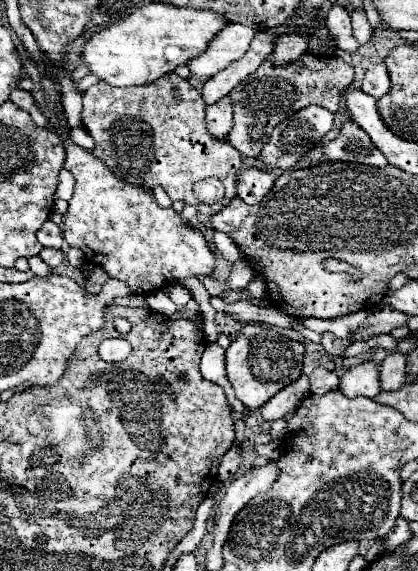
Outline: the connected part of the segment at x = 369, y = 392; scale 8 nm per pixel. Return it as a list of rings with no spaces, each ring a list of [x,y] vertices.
[[[363,362],[363,364],[351,366],[343,374],[343,378],[339,382],[339,390],[347,398],[355,398],[355,396],[375,398],[381,392],[379,366],[375,362]]]

